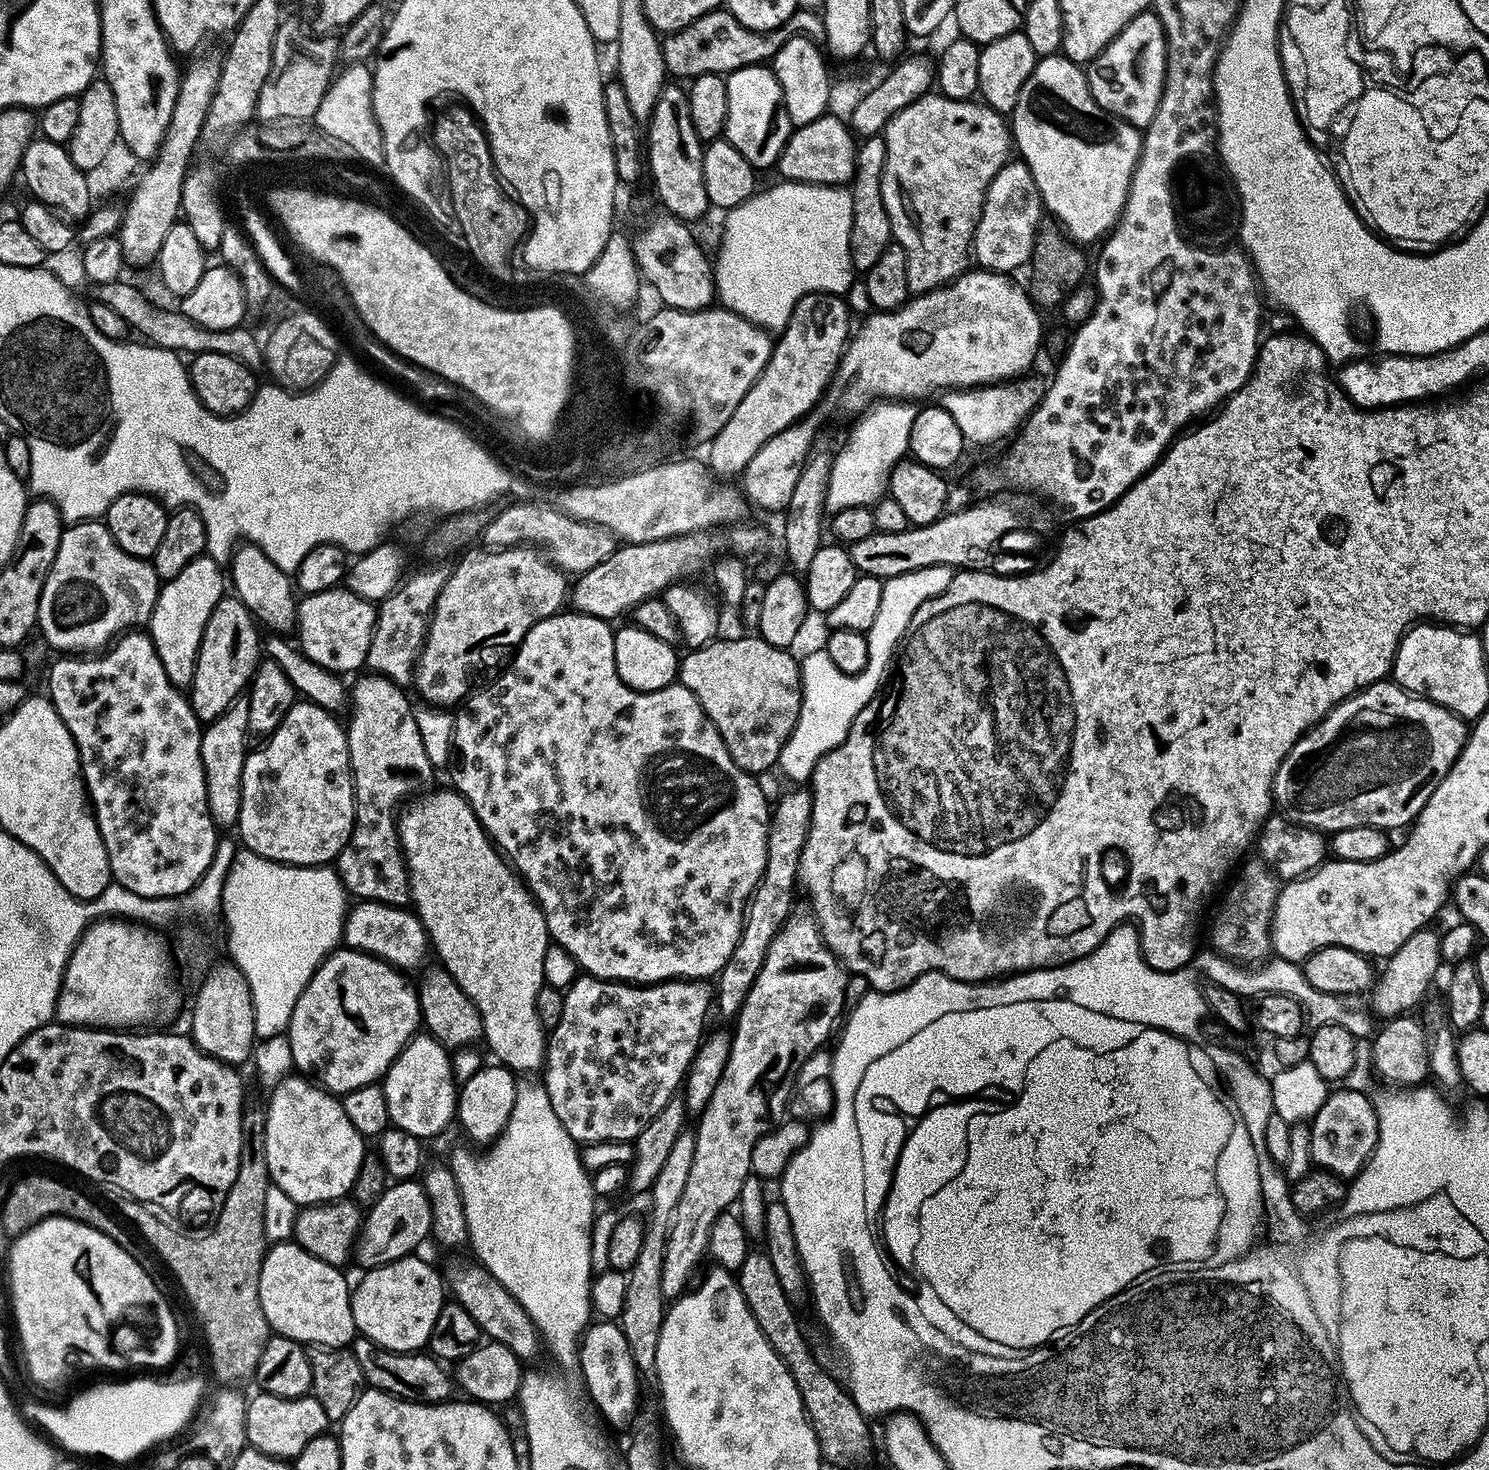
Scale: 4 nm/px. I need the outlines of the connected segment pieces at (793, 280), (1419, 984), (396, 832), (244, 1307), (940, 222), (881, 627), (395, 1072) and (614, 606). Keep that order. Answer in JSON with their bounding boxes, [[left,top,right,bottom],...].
[[714,182,856,332],[1370,930,1442,1021],[334,675,434,908],[119,1111,274,1386],[882,94,1014,296],[779,565,953,786],[382,1034,458,1142],[570,534,713,622]]

